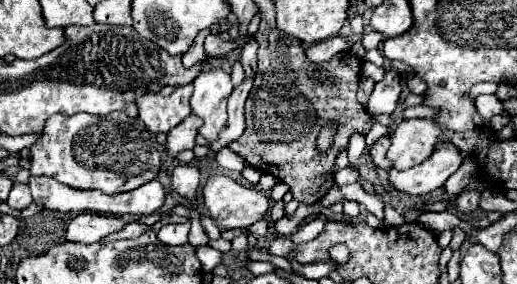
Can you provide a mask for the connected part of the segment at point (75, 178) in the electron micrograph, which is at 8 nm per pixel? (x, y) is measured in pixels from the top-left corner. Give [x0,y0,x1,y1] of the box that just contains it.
[31,111,161,193]

